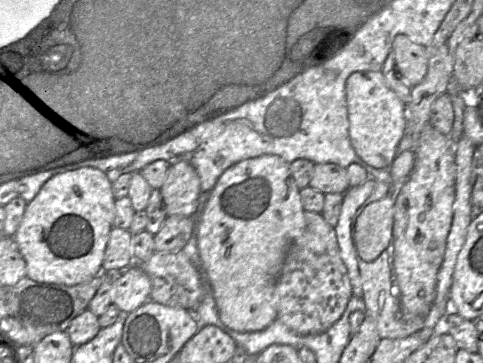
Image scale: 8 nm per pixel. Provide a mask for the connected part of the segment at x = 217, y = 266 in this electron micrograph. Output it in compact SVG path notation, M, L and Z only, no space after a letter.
M266 154L239 161L227 168L219 177L214 188L210 191L209 199L198 224L197 246L201 262L212 288L219 317L225 326L241 333L255 332L265 329L277 319L276 283L283 268L290 244L295 237L301 234L305 227L304 212L305 210L301 202L300 189L297 187L290 173L290 163L279 156Z

